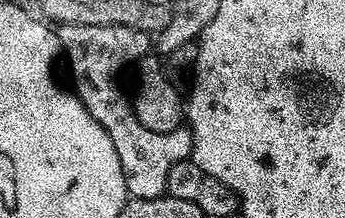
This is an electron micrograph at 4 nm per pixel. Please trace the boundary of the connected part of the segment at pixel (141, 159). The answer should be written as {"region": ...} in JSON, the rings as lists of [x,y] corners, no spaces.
{"region":[[[62,24],[57,27],[58,40],[64,62],[70,65],[74,77],[73,93],[88,108],[92,120],[108,132],[120,156],[120,177],[130,198],[152,200],[166,194],[168,168],[172,164],[187,161],[194,153],[194,141],[189,129],[179,128],[172,132],[152,132],[136,120],[131,99],[118,83],[118,73],[135,60],[147,57],[152,50],[151,35],[136,28],[123,26],[97,26],[96,24]]]}

